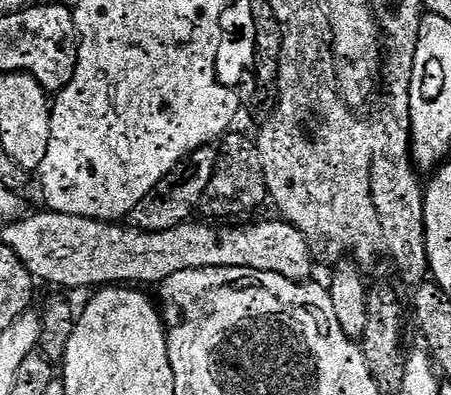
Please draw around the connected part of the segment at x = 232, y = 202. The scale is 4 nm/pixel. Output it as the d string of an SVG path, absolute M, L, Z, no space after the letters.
M228 133L222 136L218 144L217 165L205 197L201 197L198 214L207 221L235 221L238 215L247 215L255 211L264 202L268 202L267 186L263 176L263 166L259 157L256 140L247 135Z

